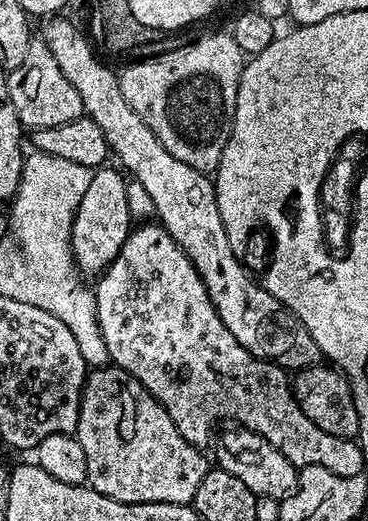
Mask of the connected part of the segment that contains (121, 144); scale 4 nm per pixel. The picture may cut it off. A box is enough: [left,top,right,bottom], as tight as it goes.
[42,17,322,373]

